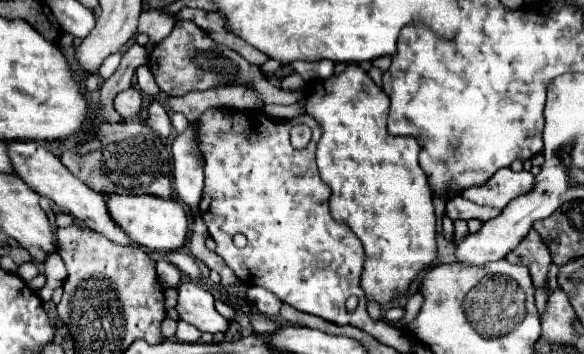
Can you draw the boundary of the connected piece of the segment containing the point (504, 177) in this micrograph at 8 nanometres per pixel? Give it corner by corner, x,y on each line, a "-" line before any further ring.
500,168
488,182
460,190
460,196
476,204
504,208
512,198
528,192
532,188
532,182
534,176
526,170
514,172
512,168

